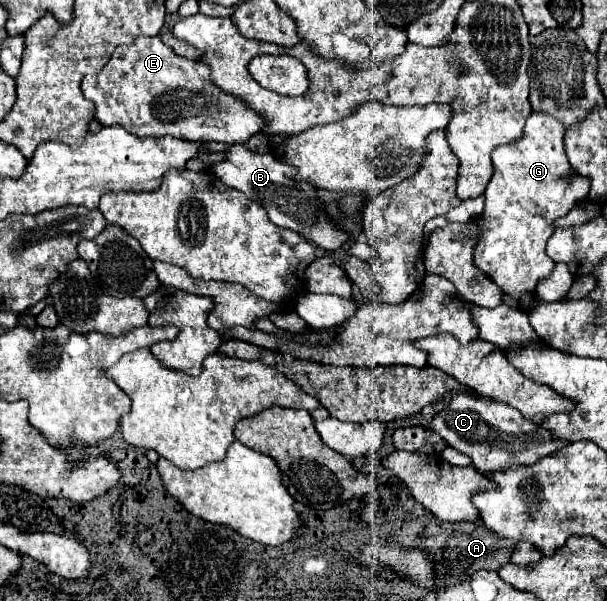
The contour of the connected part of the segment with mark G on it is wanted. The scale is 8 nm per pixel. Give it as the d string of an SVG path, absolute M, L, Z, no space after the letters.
M532 111L530 117L526 119L522 137L494 149L492 153L494 175L484 191L486 207L484 207L484 213L476 219L480 233L478 233L478 243L474 247L474 265L502 289L504 303L522 313L528 313L528 305L536 299L536 285L544 281L554 269L554 261L550 261L550 257L544 251L546 241L554 233L554 223L560 217L568 215L568 211L574 209L576 201L586 199L590 189L588 177L578 175L572 181L566 181L566 177L572 173L572 167L568 163L568 157L562 145L562 135L564 135L564 125L556 117L542 111Z

